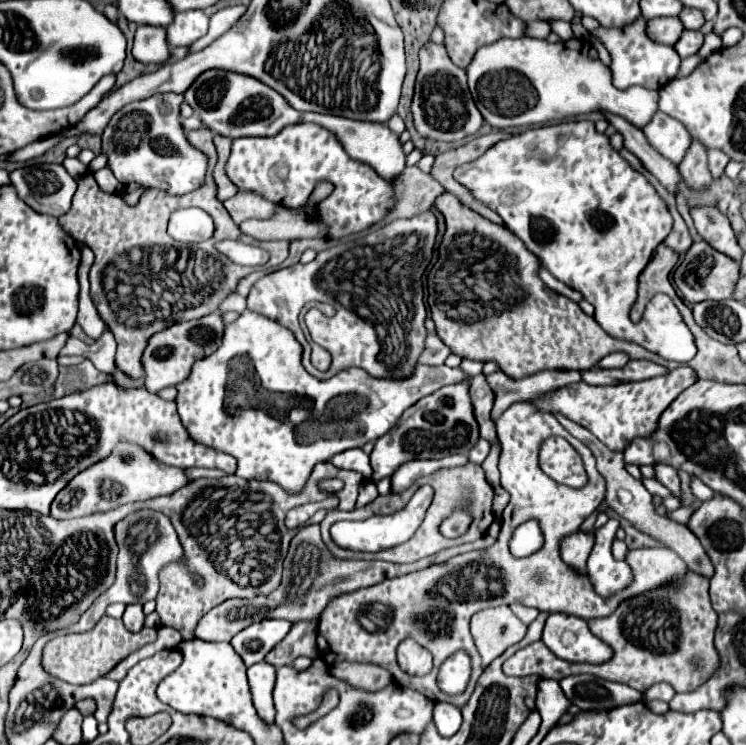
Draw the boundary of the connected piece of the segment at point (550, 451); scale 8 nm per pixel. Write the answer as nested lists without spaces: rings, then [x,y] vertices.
[[[550,436],[544,440],[538,460],[542,472],[558,484],[584,486],[588,480],[580,454],[564,438]]]

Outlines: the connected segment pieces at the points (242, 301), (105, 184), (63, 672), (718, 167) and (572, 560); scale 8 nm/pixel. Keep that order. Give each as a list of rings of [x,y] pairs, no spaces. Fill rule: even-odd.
[[[232,292],[230,296],[226,296],[220,304],[220,312],[226,310],[234,310],[234,312],[244,312],[246,310],[246,298],[242,298],[238,292]]]
[[[106,166],[102,168],[102,170],[98,170],[98,172],[94,172],[94,178],[96,178],[96,182],[98,182],[98,186],[100,188],[104,188],[106,192],[120,192],[120,182],[116,180],[112,171]]]
[[[102,616],[98,624],[84,634],[68,634],[68,636],[56,636],[44,646],[42,666],[50,672],[50,676],[66,680],[68,684],[90,684],[102,676],[106,676],[118,662],[122,662],[128,654],[154,642],[157,638],[155,628],[143,627],[140,632],[130,632],[118,618]]]
[[[708,150],[708,170],[710,170],[714,180],[718,180],[724,174],[724,168],[726,168],[728,160],[730,158],[720,150]]]
[[[574,532],[572,536],[564,536],[560,544],[560,556],[564,562],[568,562],[578,572],[586,570],[586,560],[590,556],[590,550],[594,546],[594,532]]]

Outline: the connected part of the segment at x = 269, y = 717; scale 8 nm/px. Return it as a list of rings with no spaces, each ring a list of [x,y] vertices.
[[[260,662],[248,668],[248,684],[252,692],[252,702],[254,702],[258,716],[266,724],[274,724],[274,716],[276,716],[274,702],[272,702],[274,676],[276,676],[276,668],[266,662]]]

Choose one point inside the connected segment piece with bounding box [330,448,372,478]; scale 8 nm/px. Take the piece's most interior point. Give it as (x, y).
(357, 460)

